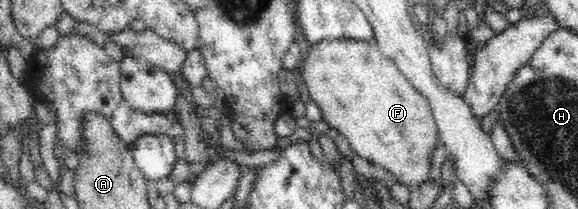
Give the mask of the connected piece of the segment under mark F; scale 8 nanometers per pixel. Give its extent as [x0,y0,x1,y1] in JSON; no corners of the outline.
[300,40,440,188]

